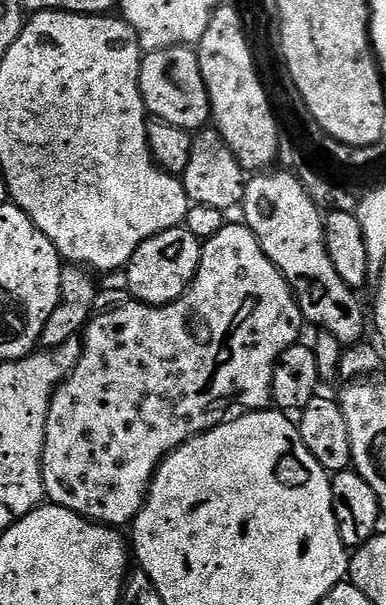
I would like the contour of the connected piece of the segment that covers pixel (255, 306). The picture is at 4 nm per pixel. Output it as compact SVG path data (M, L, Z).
M227 223L216 235L210 237L202 245L202 257L196 278L188 286L188 290L178 300L171 304L140 304L127 302L115 307L99 311L91 319L81 333L82 353L78 364L71 370L69 376L58 385L54 397L50 400L48 422L46 423L46 437L42 451L42 481L46 487L45 499L51 504L59 504L62 508L72 510L76 514L104 524L115 530L121 529L121 524L133 525L150 490L150 481L154 479L158 465L180 445L198 436L201 432L212 430L216 426L234 420L238 416L245 416L248 412L261 412L269 409L272 404L270 391L272 390L272 374L280 354L292 345L299 343L298 336L304 329L302 311L294 301L294 292L290 284L280 274L280 270L267 258L256 234L246 227L245 223Z

